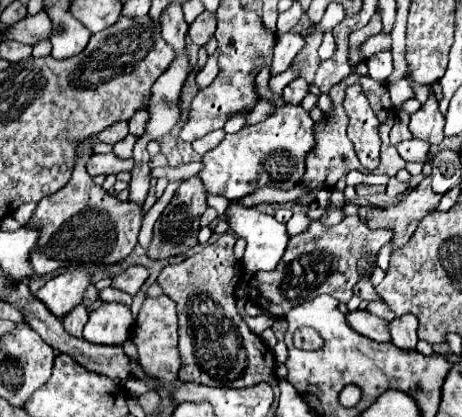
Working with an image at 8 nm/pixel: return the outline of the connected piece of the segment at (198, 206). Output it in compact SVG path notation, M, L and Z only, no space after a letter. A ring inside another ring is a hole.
M193 176L179 186L171 204L165 208L161 218L155 222L153 240L147 248L147 256L151 260L167 260L167 258L173 258L173 256L179 256L179 254L185 254L187 250L191 250L197 244L199 218L203 216L205 210L207 210L207 202L205 202L203 182L199 180L199 176Z

